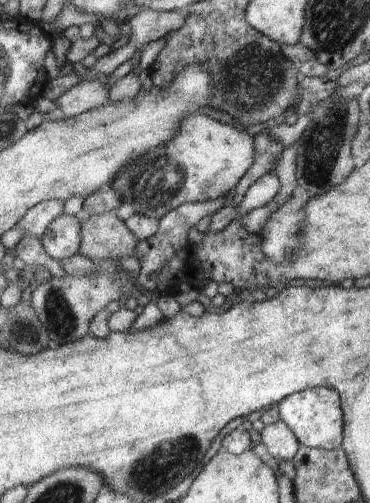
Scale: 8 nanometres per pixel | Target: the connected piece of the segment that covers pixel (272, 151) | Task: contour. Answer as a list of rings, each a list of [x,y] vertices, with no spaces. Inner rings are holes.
[[[268,130],[258,132],[253,140],[255,142],[255,160],[244,178],[237,183],[237,196],[235,196],[237,200],[243,198],[243,194],[247,192],[251,184],[272,170],[284,149],[281,143],[274,141],[268,135]]]

